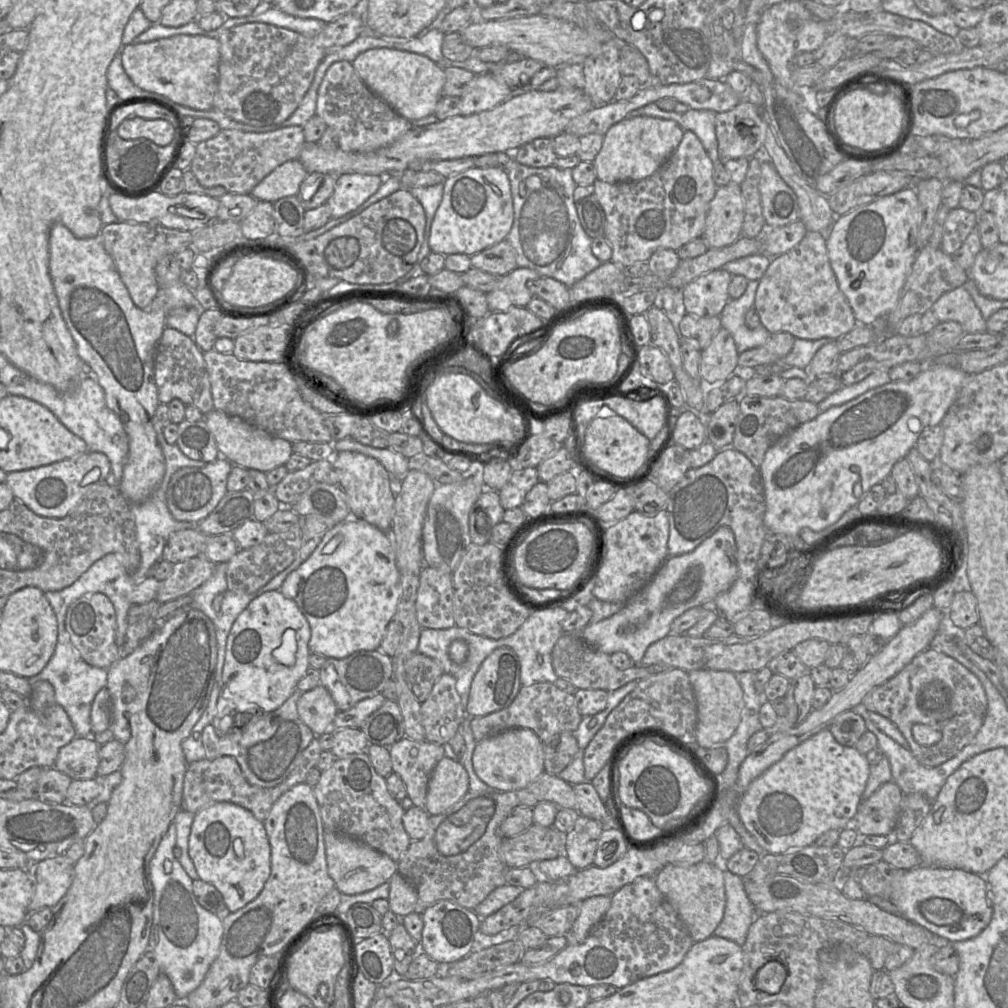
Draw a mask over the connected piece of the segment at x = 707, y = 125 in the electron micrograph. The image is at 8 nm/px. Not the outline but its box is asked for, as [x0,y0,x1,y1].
[626,103,722,165]

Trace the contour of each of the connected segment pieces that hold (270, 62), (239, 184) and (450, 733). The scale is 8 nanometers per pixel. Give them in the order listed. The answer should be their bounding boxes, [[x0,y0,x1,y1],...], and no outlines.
[[213,11,365,126],[189,126,305,194],[421,673,465,745]]

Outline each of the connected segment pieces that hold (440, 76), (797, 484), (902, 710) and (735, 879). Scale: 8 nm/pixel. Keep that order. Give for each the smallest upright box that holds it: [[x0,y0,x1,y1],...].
[[351,48,446,121],[759,364,968,537],[862,647,988,768],[713,870,757,947]]

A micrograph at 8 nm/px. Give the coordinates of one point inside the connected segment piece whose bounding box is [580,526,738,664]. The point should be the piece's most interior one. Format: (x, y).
(683, 582)

